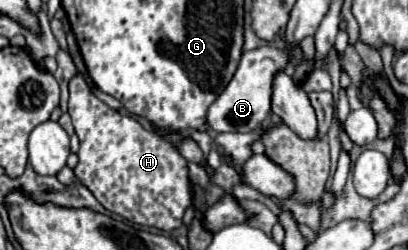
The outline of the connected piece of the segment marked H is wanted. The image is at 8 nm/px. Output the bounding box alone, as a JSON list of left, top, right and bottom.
[69,75,191,231]

